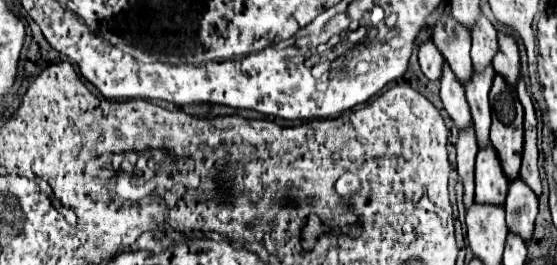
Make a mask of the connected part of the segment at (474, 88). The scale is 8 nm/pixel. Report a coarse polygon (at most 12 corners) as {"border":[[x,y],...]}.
{"border":[[492,67],[474,73],[466,87],[476,141],[490,145],[488,93]]}

